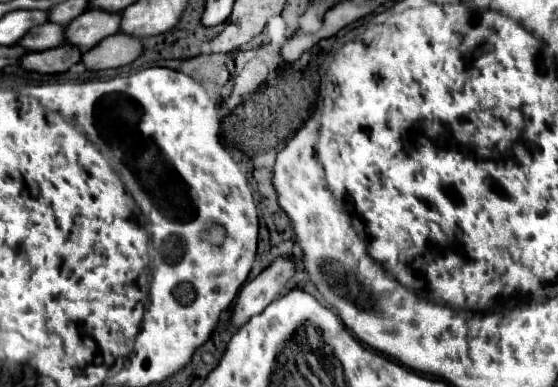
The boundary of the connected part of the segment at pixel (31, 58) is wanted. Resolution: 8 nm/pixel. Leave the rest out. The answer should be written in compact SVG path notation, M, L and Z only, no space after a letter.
M62 44L58 48L50 48L44 52L30 52L22 56L20 66L28 72L54 74L54 72L64 72L78 62L80 62L80 50L76 46Z

